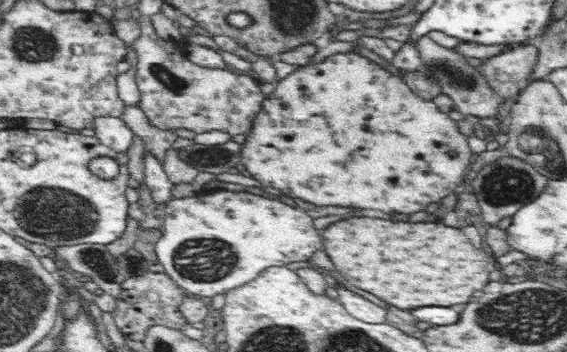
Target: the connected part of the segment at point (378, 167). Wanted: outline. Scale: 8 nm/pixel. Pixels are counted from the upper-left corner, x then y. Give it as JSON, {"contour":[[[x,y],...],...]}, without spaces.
{"contour":[[[356,52],[337,53],[328,56],[320,63],[307,64],[295,69],[284,79],[274,82],[274,91],[262,102],[262,109],[254,116],[251,129],[246,134],[245,143],[241,145],[240,159],[250,177],[260,182],[263,187],[280,189],[288,197],[296,197],[308,201],[312,205],[328,207],[354,207],[354,209],[378,209],[382,213],[416,213],[424,211],[427,205],[444,199],[456,189],[465,177],[465,171],[475,157],[470,146],[468,136],[458,130],[458,125],[447,113],[440,112],[431,100],[423,100],[410,90],[404,79],[390,73],[376,62],[356,54]]]}

